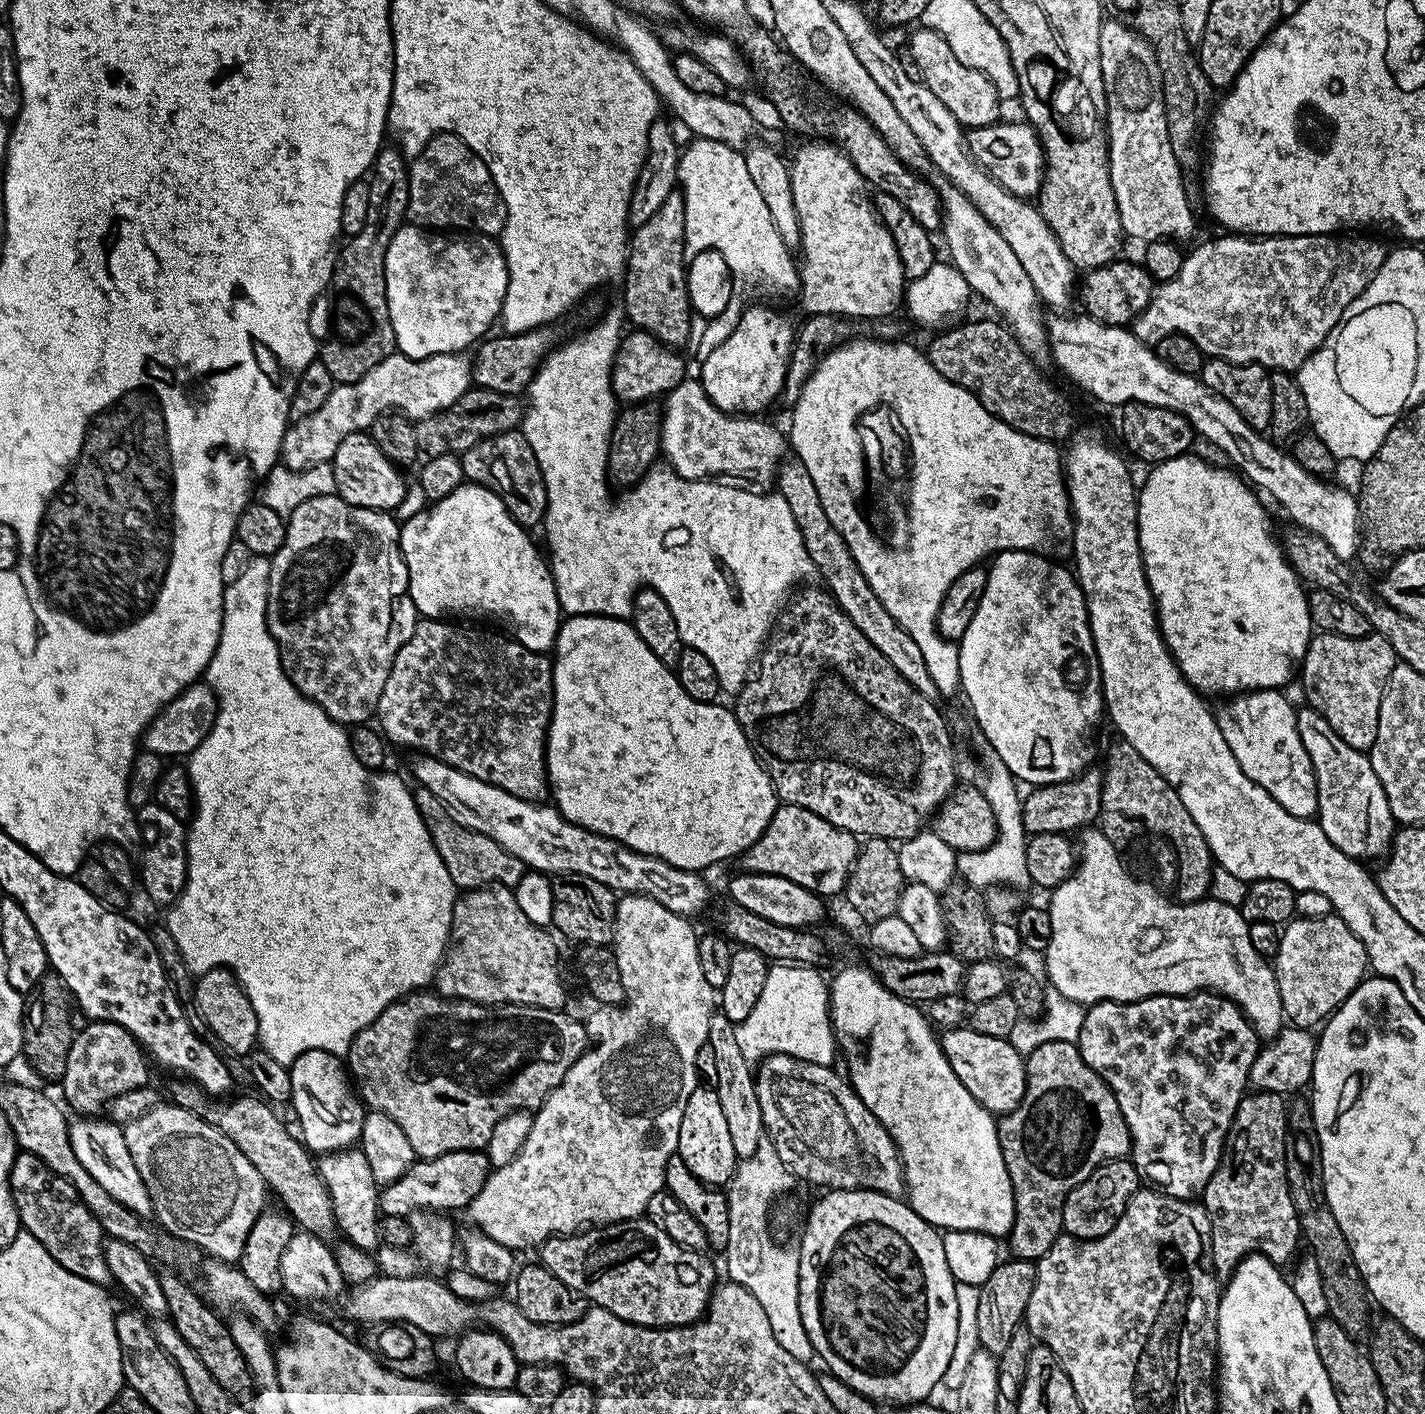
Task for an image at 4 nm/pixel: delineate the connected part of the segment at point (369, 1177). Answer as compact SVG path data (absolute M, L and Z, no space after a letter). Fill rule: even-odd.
M358 1146L343 1148L340 1151L326 1152L319 1157L320 1177L330 1194L339 1235L347 1243L354 1244L370 1253L381 1247L380 1241L380 1188L376 1183L370 1162Z

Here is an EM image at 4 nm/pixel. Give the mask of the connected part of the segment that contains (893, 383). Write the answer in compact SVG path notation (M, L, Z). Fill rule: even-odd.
M852 338L843 346L837 346L824 353L820 357L820 363L816 365L808 381L804 383L804 389L800 392L800 396L796 400L792 412L792 436L790 432L790 448L795 455L806 466L806 470L810 470L810 478L814 481L814 488L821 499L822 510L826 513L826 518L835 529L843 536L843 540L847 544L855 561L858 562L859 569L862 570L863 576L870 582L871 588L877 594L879 601L886 607L887 612L904 630L906 630L915 642L918 644L919 650L926 659L926 666L930 678L935 682L937 689L941 693L957 691L960 688L960 671L958 670L958 652L959 647L951 640L946 640L940 636L937 630L936 620L938 610L941 608L942 598L946 590L953 584L954 579L958 578L958 574L962 574L966 570L977 567L981 562L987 561L996 555L997 552L1009 552L1010 550L1022 550L1023 552L1035 552L1038 546L1036 544L1044 544L1048 540L1048 532L1052 532L1055 528L1069 527L1070 524L1070 501L1068 499L1068 490L1066 487L1066 468L1062 463L1062 452L1060 452L1055 443L1051 440L1039 440L1025 432L1019 432L1010 427L1006 422L1002 422L996 416L990 414L982 406L982 402L978 402L978 398L974 394L970 394L960 384L950 382L950 378L942 378L942 374L931 362L923 351L920 352L912 344L896 344L897 342L885 342L879 338L867 338L868 340L856 340ZM873 409L882 416L882 428L880 429L879 453L877 454L878 462L875 467L877 471L884 475L888 468L896 468L896 464L888 464L888 432L892 432L892 424L888 424L888 416L892 416L892 420L896 420L896 424L900 424L900 456L904 456L904 464L900 464L900 472L889 472L885 476L878 476L870 484L870 496L868 504L863 495L866 488L864 480L864 468L866 469L866 448L861 443L862 436L858 431L852 432L856 428L856 424L852 421L852 416L856 416L859 412L865 414L871 413ZM883 504L886 504L886 512L891 516L890 522L892 530L890 532L890 546L886 547L882 544L880 538L882 536L878 524L878 516L882 510Z

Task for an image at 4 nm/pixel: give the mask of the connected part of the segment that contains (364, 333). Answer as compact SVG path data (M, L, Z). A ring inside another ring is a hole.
M381 147L367 177L370 190L370 207L366 213L366 226L358 230L358 234L347 237L344 249L334 256L334 267L330 281L330 292L336 297L332 300L332 329L328 337L323 337L318 348L318 358L330 370L336 384L353 384L362 379L374 366L378 366L396 352L394 326L390 322L390 306L386 298L386 250L390 246L390 238L399 228L404 227L408 215L408 169L405 157L399 147Z

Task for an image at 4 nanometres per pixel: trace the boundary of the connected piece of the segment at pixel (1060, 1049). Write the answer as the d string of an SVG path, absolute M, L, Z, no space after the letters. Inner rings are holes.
M1046 1041L1026 1056L1028 1081L1024 1097L1013 1112L1003 1113L999 1117L1000 1145L1002 1158L1006 1158L1006 1170L1010 1174L1010 1182L1014 1190L1014 1222L1012 1231L1006 1237L1006 1243L1012 1247L1011 1255L1018 1260L1041 1260L1054 1246L1061 1236L1064 1223L1060 1208L1066 1202L1070 1190L1090 1174L1098 1166L1110 1160L1123 1160L1132 1151L1132 1135L1126 1126L1126 1118L1122 1118L1122 1110L1118 1106L1118 1098L1110 1090L1110 1086L1082 1058L1079 1047L1066 1041Z

